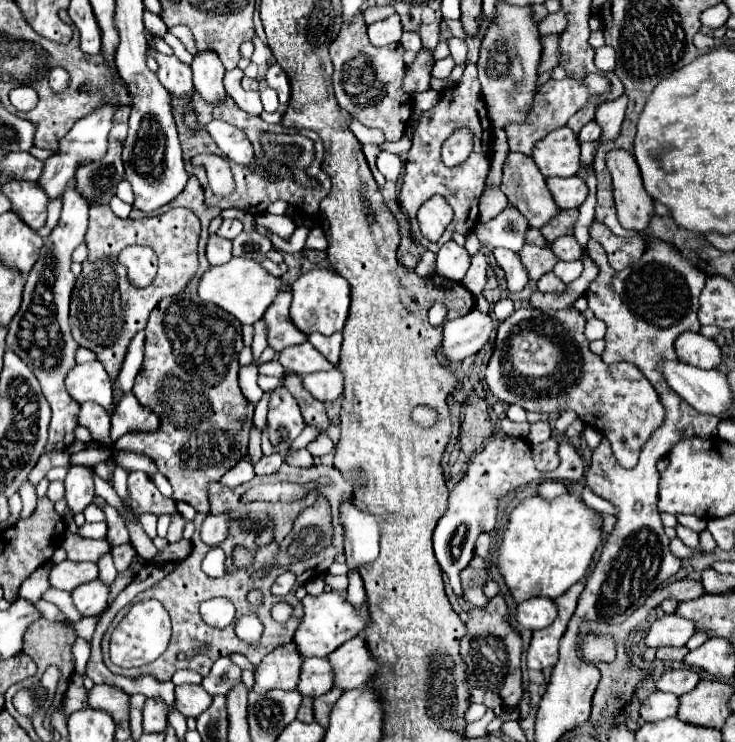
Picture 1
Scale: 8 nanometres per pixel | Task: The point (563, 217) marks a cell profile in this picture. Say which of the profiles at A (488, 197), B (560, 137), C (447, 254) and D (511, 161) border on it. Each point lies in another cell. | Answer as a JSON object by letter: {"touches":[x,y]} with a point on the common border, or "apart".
{"A":"apart","B":"apart","C":"apart","D":{"touches":[549,220]}}

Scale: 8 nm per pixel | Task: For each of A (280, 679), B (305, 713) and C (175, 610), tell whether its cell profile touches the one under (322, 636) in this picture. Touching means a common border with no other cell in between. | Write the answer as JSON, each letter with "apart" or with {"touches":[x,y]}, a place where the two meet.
{"A":{"touches":[297,650]},"B":"apart","C":{"touches":[299,621]}}

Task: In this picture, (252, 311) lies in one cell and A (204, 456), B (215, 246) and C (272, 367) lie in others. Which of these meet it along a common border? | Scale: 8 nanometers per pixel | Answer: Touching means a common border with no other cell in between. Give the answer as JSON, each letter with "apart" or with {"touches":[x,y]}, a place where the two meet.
{"A":{"touches":[217,305]},"B":{"touches":[223,263]},"C":"apart"}

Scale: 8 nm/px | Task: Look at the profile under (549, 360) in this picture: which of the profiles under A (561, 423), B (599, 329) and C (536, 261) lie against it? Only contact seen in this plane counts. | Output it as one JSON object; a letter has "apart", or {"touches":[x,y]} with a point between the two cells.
{"A":{"touches":[569,410]},"B":{"touches":[584,333]},"C":"apart"}

